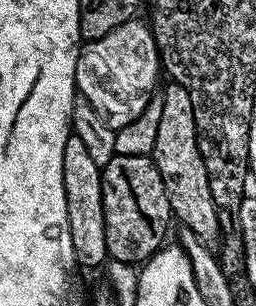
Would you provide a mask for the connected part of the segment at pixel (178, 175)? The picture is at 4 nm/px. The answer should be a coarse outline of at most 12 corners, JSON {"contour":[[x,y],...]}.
{"contour":[[166,82],[152,161],[170,212],[213,249],[221,230],[195,109]]}

